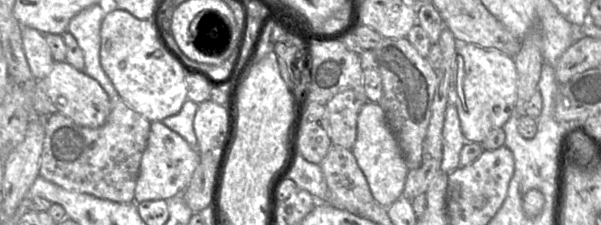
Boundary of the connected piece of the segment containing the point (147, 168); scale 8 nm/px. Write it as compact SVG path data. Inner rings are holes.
M151 122L147 145L140 162L135 188L135 203L148 200L168 200L189 185L199 163L199 152L162 122Z

